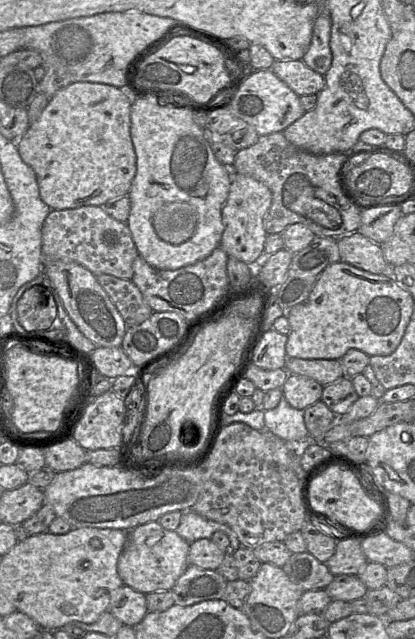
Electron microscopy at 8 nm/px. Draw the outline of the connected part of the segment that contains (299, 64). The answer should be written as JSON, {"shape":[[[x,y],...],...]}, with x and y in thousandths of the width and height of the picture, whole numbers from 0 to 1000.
{"shape":[[[728,94],[663,95],[653,110],[723,152],[764,149],[783,136],[781,119],[747,108]]]}

